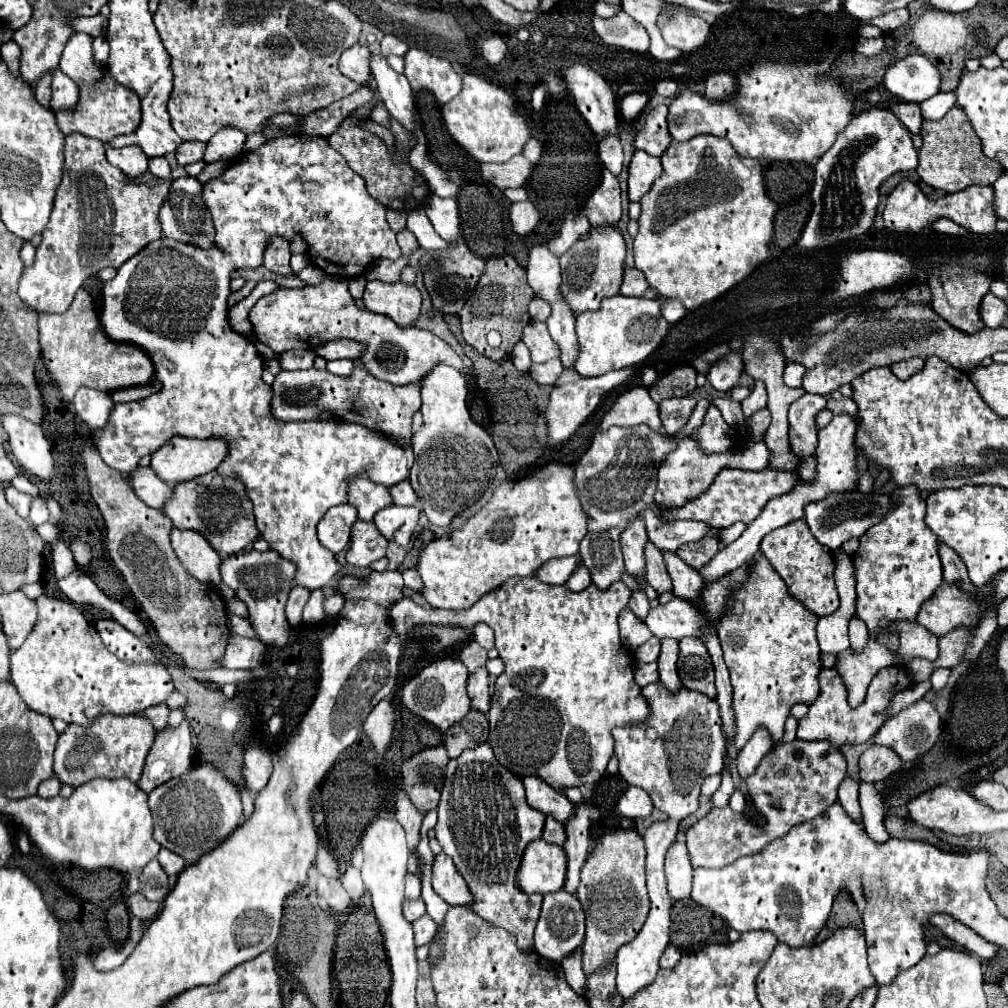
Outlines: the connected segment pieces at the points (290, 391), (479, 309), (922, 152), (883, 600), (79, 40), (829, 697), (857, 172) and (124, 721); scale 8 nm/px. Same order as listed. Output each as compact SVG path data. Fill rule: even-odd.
M355 362L351 376L335 376L327 370L295 370L279 372L273 382L273 416L279 420L317 420L321 414L331 414L335 420L359 424L369 430L395 438L401 446L411 444L411 418L421 408L421 384L395 386L367 372L361 362Z
M503 256L503 258L489 258L487 260L487 268L485 274L481 276L473 296L467 300L467 304L463 306L463 310L459 312L461 318L461 330L463 330L463 338L467 344L471 344L479 354L491 358L491 360L503 360L511 354L513 346L521 340L521 332L527 326L527 322L531 322L531 316L527 312L529 302L533 300L535 292L533 288L527 284L527 276L525 276L525 268L519 266L515 262L515 258L511 256ZM489 330L499 330L501 332L501 346L499 348L491 348L485 340Z
M953 106L941 120L923 120L921 138L923 146L919 148L917 174L927 186L943 192L959 192L973 184L991 186L1003 174L1003 166L983 154L979 136L969 124L967 114L957 106Z
M915 486L897 488L893 494L897 498L897 508L859 538L859 548L853 554L853 568L857 580L855 616L867 624L869 636L891 652L897 652L899 636L891 630L893 624L899 620L915 620L923 602L927 602L943 582L943 572L937 554L939 542L923 520L925 502L919 498L919 490Z
M75 32L65 44L59 68L79 86L79 100L77 100L75 108L57 110L55 120L57 120L59 130L65 136L79 132L89 138L97 138L103 144L109 144L109 140L113 140L115 136L131 134L139 126L141 106L139 106L139 98L135 96L135 92L131 88L115 82L109 74L109 68L103 64L97 64L93 60L91 44L93 44L93 38L87 34L79 34L79 32Z
M903 666L881 668L871 678L863 704L859 704L857 708L851 708L849 702L847 702L847 686L845 686L841 674L837 672L837 668L823 668L821 676L819 676L821 692L819 692L817 700L809 706L807 716L803 720L799 720L797 738L799 740L823 740L823 738L829 738L831 744L835 744L837 748L843 746L843 744L861 744L861 742L867 742L867 740L871 740L871 736L875 736L875 732L887 720L881 712L887 708L891 696L895 692L907 688L909 684L911 684L909 672Z
M871 108L857 114L815 164L815 184L811 192L813 212L795 252L825 250L867 234L875 224L879 186L891 174L915 170L917 165L918 151L913 146L911 134L891 110Z
M145 714L131 716L97 716L89 726L69 724L67 730L59 736L55 748L53 772L63 780L63 784L81 786L93 778L129 778L137 782L141 778L145 758L155 742L157 730Z

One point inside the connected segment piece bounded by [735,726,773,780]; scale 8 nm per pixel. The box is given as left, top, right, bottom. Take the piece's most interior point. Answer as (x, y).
(760, 743)

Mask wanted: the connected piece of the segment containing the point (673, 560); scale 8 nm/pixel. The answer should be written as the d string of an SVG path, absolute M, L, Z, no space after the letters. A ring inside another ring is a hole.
M661 552L661 554L667 566L667 572L673 580L673 594L679 598L695 600L695 596L699 596L701 584L705 584L703 578L697 574L697 570L693 570L689 564L679 560L675 552Z

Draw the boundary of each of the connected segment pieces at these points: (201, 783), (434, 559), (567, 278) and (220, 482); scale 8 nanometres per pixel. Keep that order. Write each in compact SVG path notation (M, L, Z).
M211 764L193 768L191 772L157 786L149 794L149 808L155 822L155 840L187 862L195 862L203 852L213 850L243 822L239 790Z
M549 464L523 480L507 480L503 482L489 504L477 512L465 526L453 530L449 536L441 536L429 542L421 554L417 572L423 578L423 596L433 608L449 608L449 610L463 610L475 604L487 592L499 588L507 578L527 578L533 570L545 564L551 558L573 556L579 552L579 542L587 534L587 516L581 510L577 492L573 488L573 470L569 466Z
M591 228L589 238L577 240L563 256L561 256L561 294L569 308L579 314L587 310L599 310L601 300L605 296L619 294L619 286L623 280L623 264L625 264L625 240L619 230L603 228L603 232L595 232Z
M209 472L187 484L177 484L173 498L163 506L163 514L169 516L177 528L201 532L221 556L237 554L259 538L253 504L245 496L243 484L239 484L237 478L221 478L217 472Z

